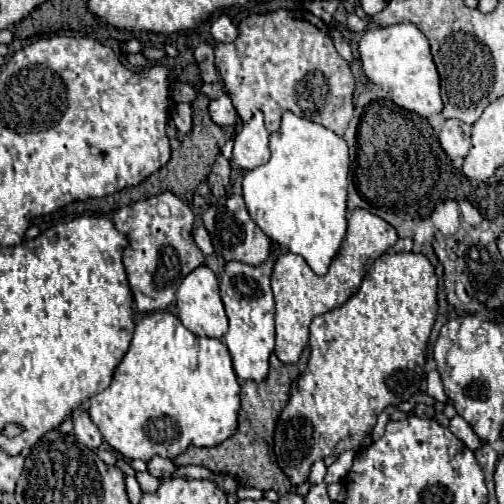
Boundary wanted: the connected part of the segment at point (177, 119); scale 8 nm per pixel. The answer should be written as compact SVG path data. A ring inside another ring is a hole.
M178 103L173 111L172 119L180 135L186 135L192 128L192 110L191 105L187 103Z

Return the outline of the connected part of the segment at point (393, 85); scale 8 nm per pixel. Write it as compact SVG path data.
M415 24L369 28L359 42L359 58L363 62L365 76L373 84L381 86L397 106L417 112L423 118L441 112L443 102L439 96L439 74L431 60L429 42Z

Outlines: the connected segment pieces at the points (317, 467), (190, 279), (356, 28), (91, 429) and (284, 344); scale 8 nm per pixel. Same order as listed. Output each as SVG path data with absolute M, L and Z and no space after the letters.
M317 460L317 462L313 464L313 468L311 468L309 482L311 482L311 484L321 484L323 478L325 478L325 474L327 474L327 466L325 466L325 462L323 462L323 460Z
M207 266L195 268L191 274L187 274L177 290L177 314L179 320L197 336L209 336L209 338L221 338L227 332L227 316L223 310L223 302L219 296L219 284L215 274Z
M347 12L347 28L353 32L363 32L369 26L367 20L359 18L355 12Z
M87 412L77 414L73 418L73 426L75 426L75 430L73 430L75 440L79 440L87 448L99 448L99 444L103 442L103 438L101 438L97 426L91 422L91 418L89 418Z
M357 208L349 214L347 234L341 242L337 256L331 260L331 266L324 276L317 276L308 264L297 254L281 252L275 260L271 274L271 288L275 296L275 354L283 364L293 364L299 360L309 338L309 324L315 316L325 314L341 306L361 284L365 274L365 264L371 264L375 258L385 254L397 242L397 232L383 218Z

